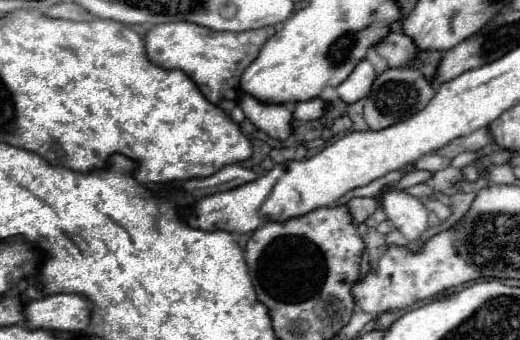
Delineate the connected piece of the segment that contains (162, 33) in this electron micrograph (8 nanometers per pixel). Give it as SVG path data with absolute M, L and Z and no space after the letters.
M169 22L155 24L145 34L145 48L147 58L155 66L185 72L197 84L203 96L217 104L221 100L235 100L239 96L239 78L243 70L259 56L263 44L273 34L273 26L247 32L215 32L191 22Z

